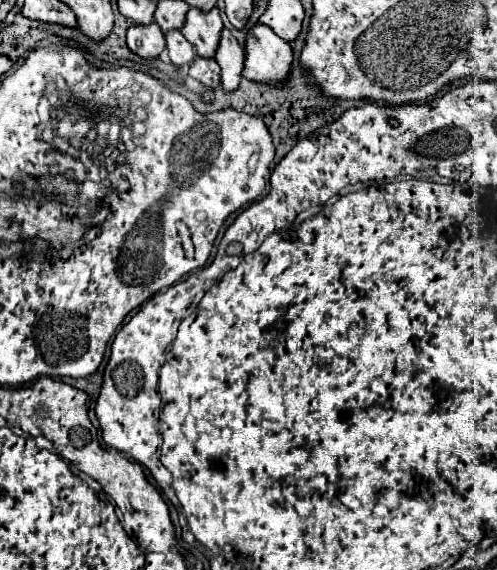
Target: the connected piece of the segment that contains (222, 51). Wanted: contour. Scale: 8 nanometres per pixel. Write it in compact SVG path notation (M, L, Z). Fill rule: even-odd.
M224 29L220 35L220 47L216 49L216 61L222 69L224 91L234 91L242 77L244 49L228 29Z

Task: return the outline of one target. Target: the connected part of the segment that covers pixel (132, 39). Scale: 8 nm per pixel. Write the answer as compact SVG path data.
M156 21L148 23L148 27L136 27L136 25L132 25L128 29L126 43L128 43L128 47L132 51L136 51L140 57L146 57L146 59L158 57L164 51L164 47L166 47L164 33L160 31Z

